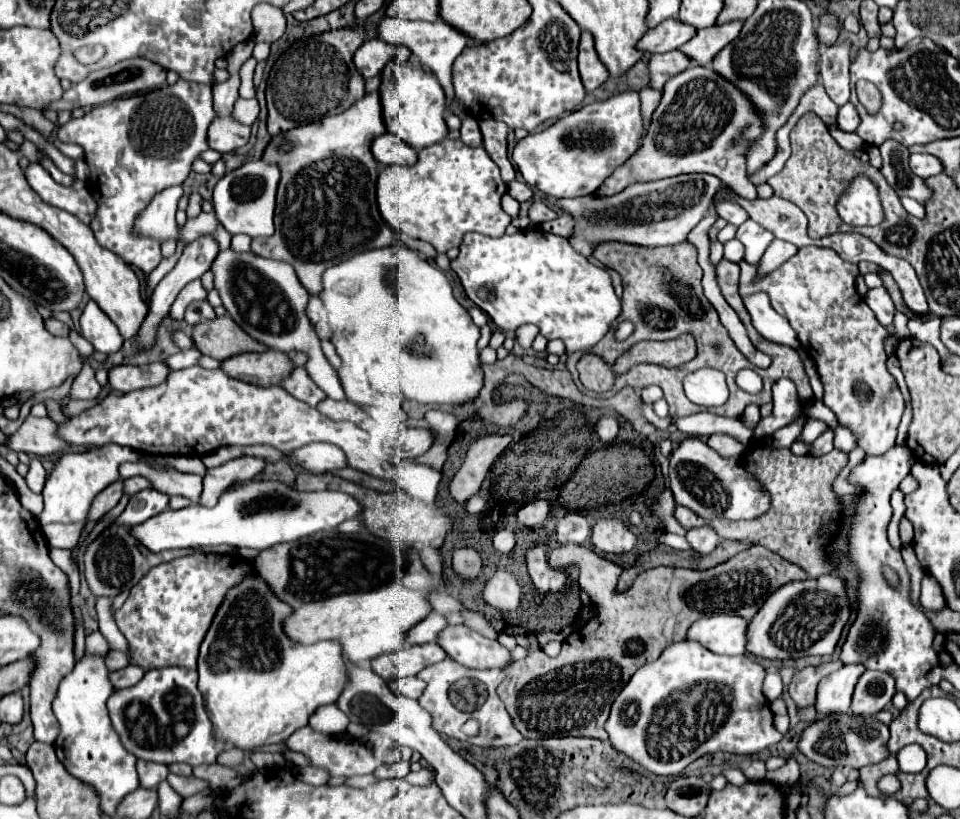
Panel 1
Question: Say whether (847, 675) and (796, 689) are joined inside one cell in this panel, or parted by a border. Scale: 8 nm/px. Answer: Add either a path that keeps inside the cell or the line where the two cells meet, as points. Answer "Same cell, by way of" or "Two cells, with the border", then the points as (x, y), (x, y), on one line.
Two cells, with the border (812, 708), (817, 698), (819, 683), (827, 675), (831, 675), (831, 673), (841, 669), (844, 664)

